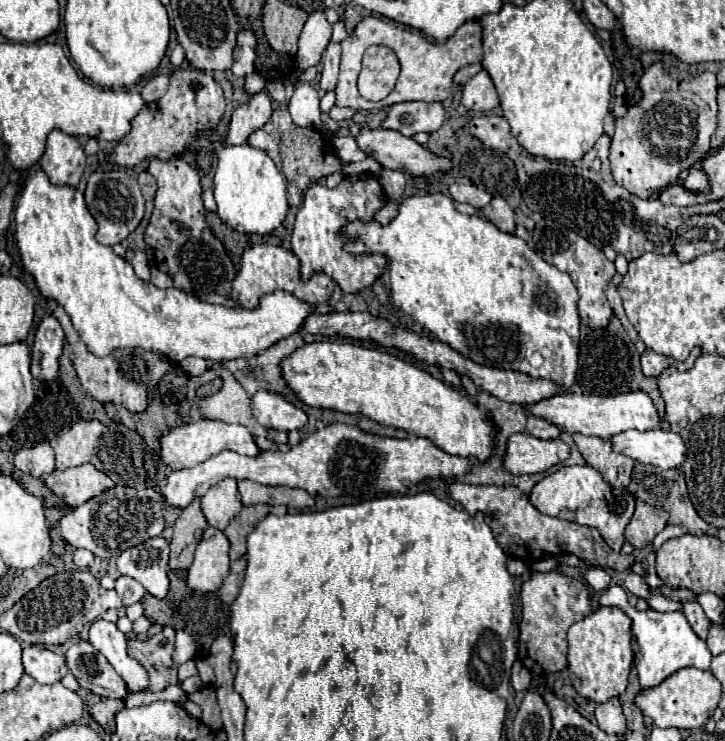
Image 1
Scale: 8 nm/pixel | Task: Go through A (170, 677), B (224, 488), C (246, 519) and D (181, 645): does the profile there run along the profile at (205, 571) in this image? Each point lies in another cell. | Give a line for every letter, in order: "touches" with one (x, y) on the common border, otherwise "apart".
A: apart
B: touches (215, 528)
C: touches (229, 543)
D: apart

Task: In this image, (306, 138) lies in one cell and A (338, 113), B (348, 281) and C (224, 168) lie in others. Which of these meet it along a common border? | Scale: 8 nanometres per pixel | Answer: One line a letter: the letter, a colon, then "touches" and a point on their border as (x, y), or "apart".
A: apart
B: touches (307, 189)
C: touches (285, 184)

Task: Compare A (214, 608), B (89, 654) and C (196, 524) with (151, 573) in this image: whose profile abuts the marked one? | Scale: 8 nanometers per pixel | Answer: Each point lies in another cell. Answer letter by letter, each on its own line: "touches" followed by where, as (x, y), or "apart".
A: touches (157, 597)
B: apart
C: touches (169, 554)

